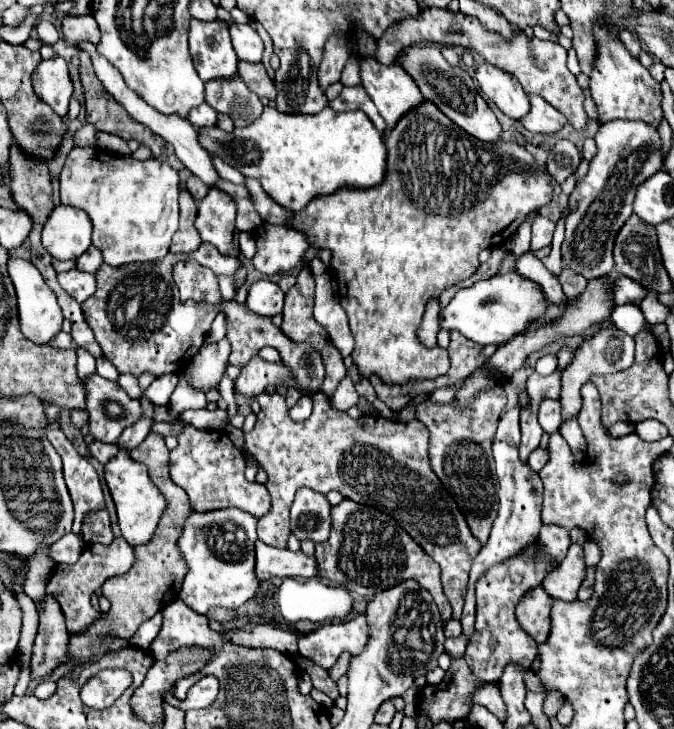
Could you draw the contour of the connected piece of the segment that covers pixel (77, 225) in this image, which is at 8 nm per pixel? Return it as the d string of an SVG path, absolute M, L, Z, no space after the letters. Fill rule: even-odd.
M58 204L42 228L42 244L56 260L74 260L88 250L90 232L92 224L86 212Z

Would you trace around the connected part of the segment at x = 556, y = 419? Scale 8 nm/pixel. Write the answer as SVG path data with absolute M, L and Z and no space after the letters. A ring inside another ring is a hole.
M546 398L542 404L540 404L540 426L546 434L552 434L560 428L562 424L562 404L560 400L550 400Z

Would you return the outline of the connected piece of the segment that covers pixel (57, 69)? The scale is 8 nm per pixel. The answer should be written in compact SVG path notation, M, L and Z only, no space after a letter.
M62 56L42 60L32 74L32 86L44 104L48 104L58 116L66 116L72 96L72 80L68 76L68 64Z

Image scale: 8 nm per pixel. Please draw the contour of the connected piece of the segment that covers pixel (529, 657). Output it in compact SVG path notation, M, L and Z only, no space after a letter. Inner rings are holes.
M536 544L528 548L528 552L522 552L520 556L508 560L508 564L498 564L490 568L476 584L476 630L466 646L464 660L468 662L472 674L480 682L498 682L502 676L502 668L508 664L508 660L514 662L526 662L526 668L532 666L534 656L538 654L538 644L530 634L526 634L520 624L516 622L514 608L524 592L530 588L542 584L542 578L548 570L552 570L556 562L550 562L544 554L538 552Z

